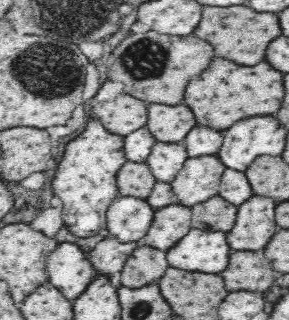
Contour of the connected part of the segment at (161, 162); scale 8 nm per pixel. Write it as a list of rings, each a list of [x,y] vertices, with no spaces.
[[[183,141],[155,142],[145,162],[157,181],[171,184],[188,157]]]

